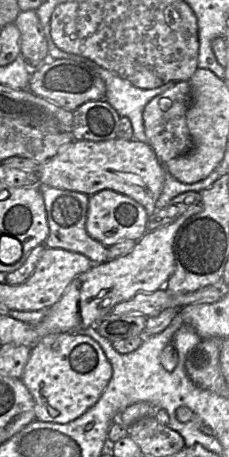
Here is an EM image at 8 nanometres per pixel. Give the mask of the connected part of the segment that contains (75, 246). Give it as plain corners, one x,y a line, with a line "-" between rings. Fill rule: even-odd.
39,183
39,190
43,195
49,235
44,245
49,248
61,248
68,251
80,253
88,257
94,264
108,261
107,247
93,239
86,231
86,220
88,212
89,195
48,186

